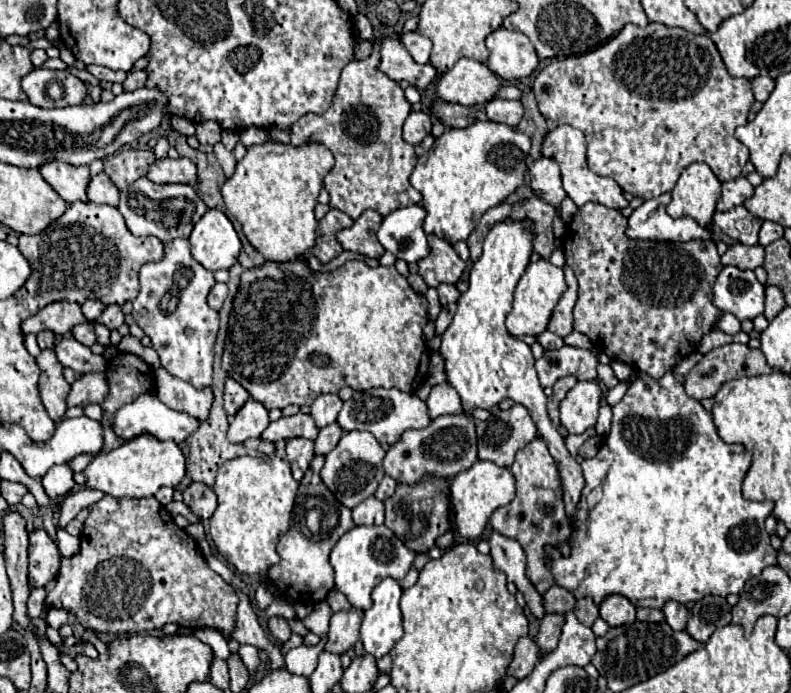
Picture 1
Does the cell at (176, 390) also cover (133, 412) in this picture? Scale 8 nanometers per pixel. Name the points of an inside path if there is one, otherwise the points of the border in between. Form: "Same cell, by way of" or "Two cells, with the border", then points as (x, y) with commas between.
Two cells, with the border (155, 393), (157, 394), (158, 399), (160, 399), (160, 401), (162, 403), (165, 403), (168, 407), (196, 416), (196, 419), (200, 419), (201, 422)

